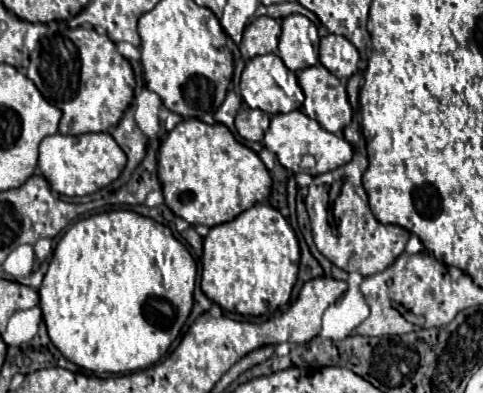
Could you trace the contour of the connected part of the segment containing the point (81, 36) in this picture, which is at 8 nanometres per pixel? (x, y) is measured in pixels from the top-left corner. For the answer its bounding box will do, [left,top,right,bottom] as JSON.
[26,27,134,135]

